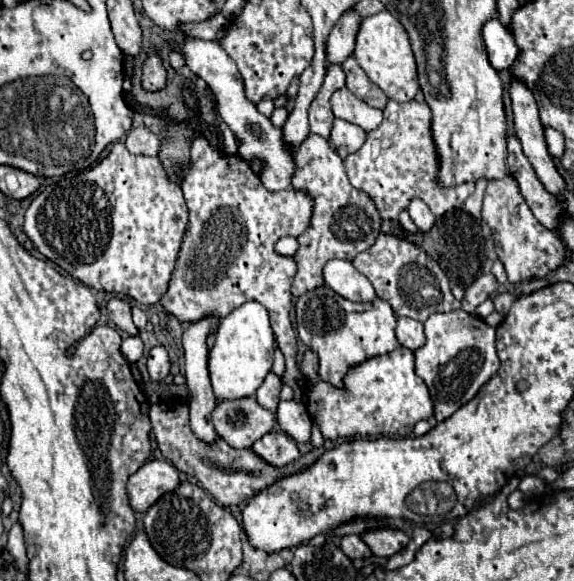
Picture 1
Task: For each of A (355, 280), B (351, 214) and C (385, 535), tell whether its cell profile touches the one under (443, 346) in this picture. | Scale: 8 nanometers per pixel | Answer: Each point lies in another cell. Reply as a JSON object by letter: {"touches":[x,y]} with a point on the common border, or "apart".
{"A":"apart","B":"apart","C":"apart"}

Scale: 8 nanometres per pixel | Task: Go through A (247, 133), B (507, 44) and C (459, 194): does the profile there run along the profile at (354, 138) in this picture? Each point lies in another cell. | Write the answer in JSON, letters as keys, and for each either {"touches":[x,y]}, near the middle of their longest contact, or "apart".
{"A":"apart","B":"apart","C":{"touches":[359,149]}}

